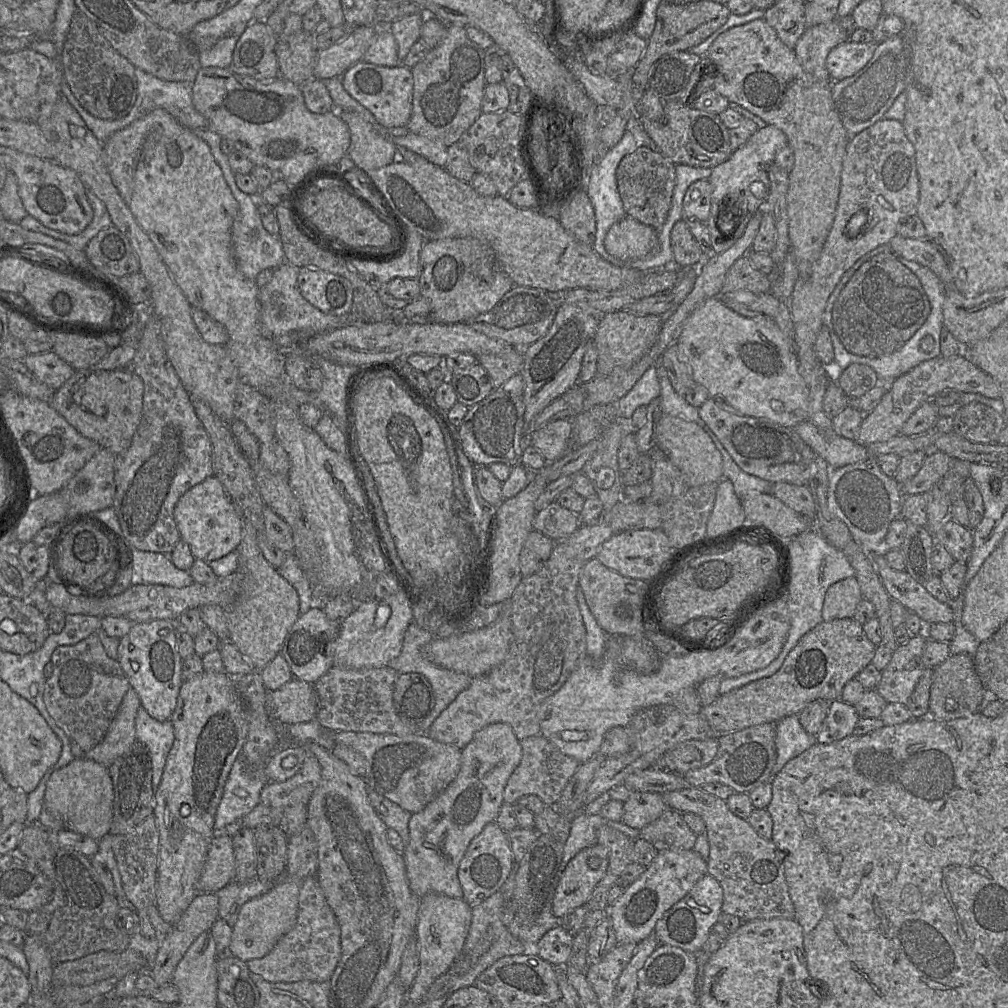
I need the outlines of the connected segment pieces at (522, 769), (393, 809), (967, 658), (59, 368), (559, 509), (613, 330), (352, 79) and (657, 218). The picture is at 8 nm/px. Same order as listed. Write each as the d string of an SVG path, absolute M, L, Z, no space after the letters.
M538 734L520 741L522 758L511 774L503 793L504 803L517 803L525 795L538 796L545 806L553 806L560 798L566 784L581 763L561 750L544 736Z
M367 786L368 799L379 818L387 828L394 829L406 847L409 843L409 820L412 813L402 809L396 803L378 794Z
M965 653L950 654L941 665L934 669L928 717L949 721L980 712L979 706L985 691L986 689L975 669L974 657Z
M53 351L28 354L23 361L41 382L53 390L58 390L75 373L75 370Z
M557 501L536 512L533 520L533 529L554 541L566 540L581 525L578 514L563 507Z
M622 310L601 315L594 338L598 352L597 374L609 374L615 368L630 368L654 345L661 325L662 317L656 315L637 316Z
M359 61L342 76L345 90L362 106L368 109L377 123L385 129L407 126L412 113L413 75L412 68L399 64L384 67Z
M641 143L632 153L620 161L617 171L617 187L627 216L655 229L660 229L667 219L675 187L675 165L665 158L652 144Z

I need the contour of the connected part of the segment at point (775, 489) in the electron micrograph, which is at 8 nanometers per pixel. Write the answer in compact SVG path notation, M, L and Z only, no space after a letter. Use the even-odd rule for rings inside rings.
M777 482L772 484L771 493L769 494L779 499L798 514L811 518L813 522L816 506L807 486Z

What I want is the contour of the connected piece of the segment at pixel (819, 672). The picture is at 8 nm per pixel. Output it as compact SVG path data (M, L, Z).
M853 617L823 621L798 641L774 675L719 695L712 704L701 708L700 715L718 734L777 723L785 717L798 715L815 700L840 699L846 683L872 663L876 649L877 645L869 640L863 625Z

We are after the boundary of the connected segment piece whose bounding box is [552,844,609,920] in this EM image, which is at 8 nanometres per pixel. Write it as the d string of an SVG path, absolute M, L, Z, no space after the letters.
M599 844L581 850L570 860L552 900L552 913L557 919L586 904L605 876L608 862L608 850Z

